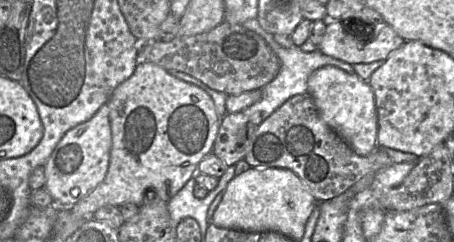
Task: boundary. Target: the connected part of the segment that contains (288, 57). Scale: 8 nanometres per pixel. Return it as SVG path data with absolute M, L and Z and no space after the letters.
M257 18L249 19L244 22L244 27L250 29L257 34L259 34L271 47L274 53L280 60L281 67L278 75L267 85L265 85L262 90L261 99L254 103L253 105L245 108L242 112L248 118L248 120L253 123L255 126L259 126L265 119L267 119L274 111L276 111L282 104L284 104L289 98L304 94L307 92L307 81L310 74L327 65L335 66L344 70L349 74L356 74L353 65L341 61L339 59L335 59L333 57L327 56L320 52L318 48L312 52L304 52L299 47L293 46L290 48L284 48L280 46L275 40L274 35L265 31L261 25L259 24Z

